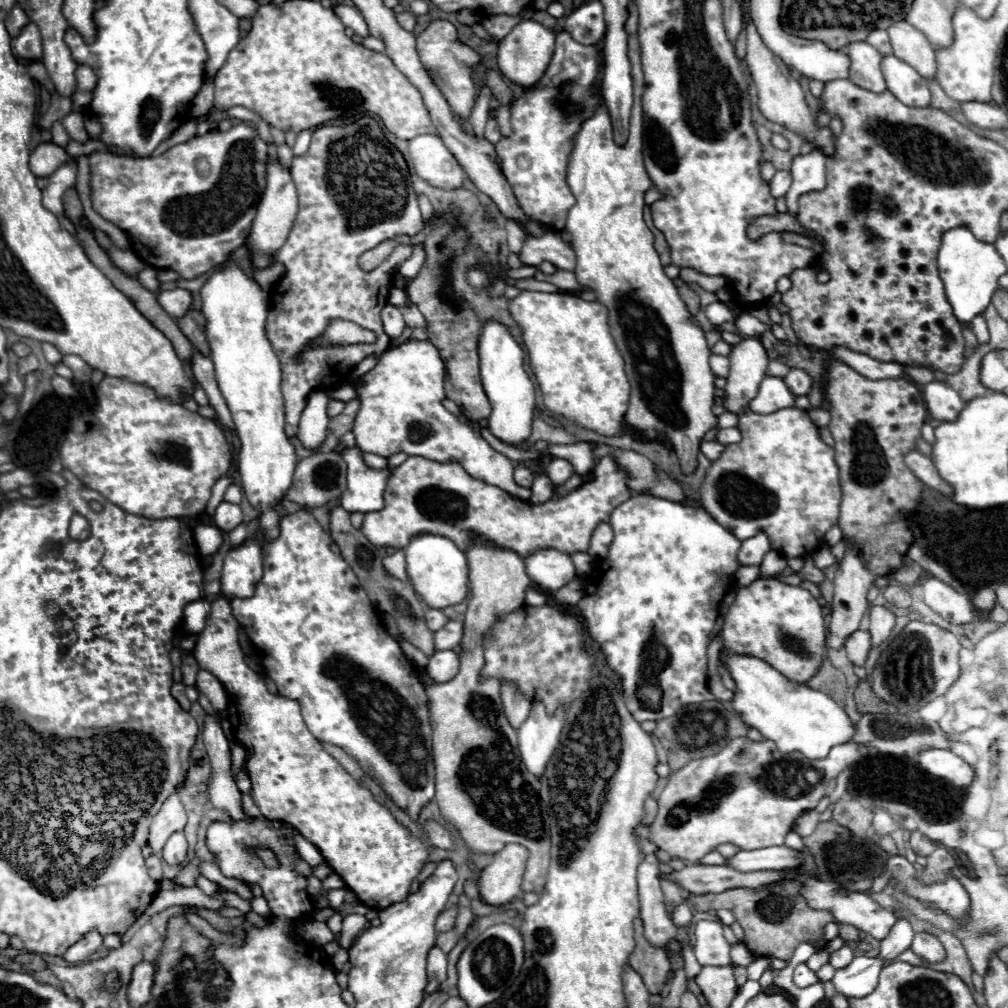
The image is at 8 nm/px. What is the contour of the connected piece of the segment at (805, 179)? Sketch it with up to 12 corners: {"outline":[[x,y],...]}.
{"outline":[[820,150],[794,158],[788,212],[798,196],[826,188],[826,158]]}

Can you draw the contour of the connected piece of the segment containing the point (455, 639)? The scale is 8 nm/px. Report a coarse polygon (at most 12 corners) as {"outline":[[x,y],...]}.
{"outline":[[448,620],[434,632],[436,650],[452,650],[462,640],[462,622]]}

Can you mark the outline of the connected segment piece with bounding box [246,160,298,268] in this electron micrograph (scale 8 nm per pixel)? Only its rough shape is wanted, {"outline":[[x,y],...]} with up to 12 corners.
{"outline":[[266,164],[248,248],[268,268],[284,244],[298,196],[290,170]]}

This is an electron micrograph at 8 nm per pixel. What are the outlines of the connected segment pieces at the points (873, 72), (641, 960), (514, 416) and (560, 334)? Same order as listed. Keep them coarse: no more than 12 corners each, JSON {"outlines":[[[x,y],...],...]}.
{"outlines":[[[866,42],[844,48],[856,86],[884,92],[882,54]],[[634,920],[636,948],[630,966],[640,972],[650,994],[660,994],[670,958],[650,946],[642,920]],[[508,326],[478,340],[488,428],[506,444],[530,436],[534,384]],[[510,300],[546,408],[620,434],[630,400],[608,310]]]}

